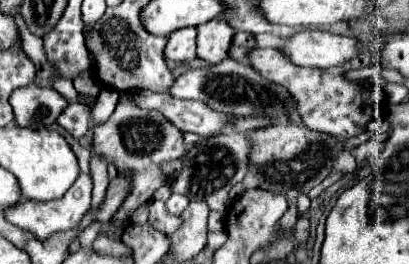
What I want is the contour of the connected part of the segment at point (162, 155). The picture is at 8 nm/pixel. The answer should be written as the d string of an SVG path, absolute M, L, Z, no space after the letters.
M123 92L119 98L119 104L113 112L113 116L105 122L93 128L93 146L95 150L107 158L109 164L115 164L119 172L129 172L133 176L133 188L121 208L117 210L117 216L113 216L113 222L129 220L131 212L135 212L141 204L149 202L153 192L163 184L163 174L159 170L161 162L181 158L185 154L183 146L183 134L169 124L159 112L141 110L129 100L129 92Z

